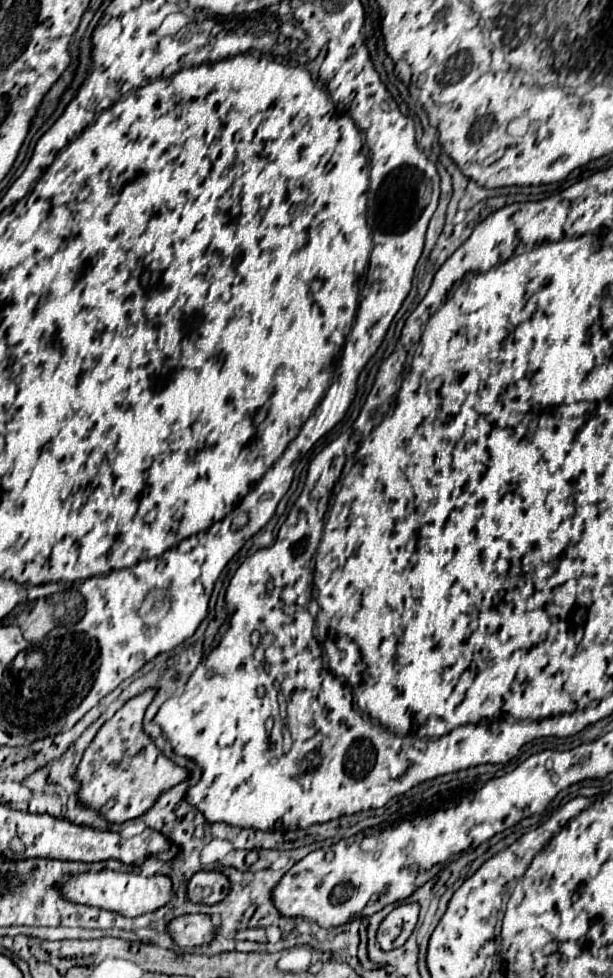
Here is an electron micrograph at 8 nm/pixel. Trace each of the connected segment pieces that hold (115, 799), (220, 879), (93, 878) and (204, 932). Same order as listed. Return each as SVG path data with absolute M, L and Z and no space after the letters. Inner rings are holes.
M148 689L136 697L132 697L122 709L116 711L116 715L102 725L96 739L86 749L82 763L78 765L76 777L82 783L80 789L80 801L94 807L98 813L102 813L108 821L124 823L130 819L138 819L156 803L156 795L162 795L168 791L168 787L174 787L176 783L182 783L188 779L188 769L178 767L174 761L170 761L154 743L144 735L142 719L144 711L152 703L156 695L156 689ZM114 759L120 759L120 769L112 771L110 763Z
M198 871L188 883L188 897L194 903L216 905L230 893L230 879L222 871Z
M98 871L98 873L82 873L72 877L62 887L64 897L74 903L94 905L100 909L108 909L114 913L120 913L124 917L140 917L152 911L158 911L172 899L172 879L168 875L136 875L136 873L116 873L116 871Z
M182 915L182 917L176 917L168 925L168 929L170 929L172 939L182 947L208 945L218 933L218 925L214 925L208 915Z

